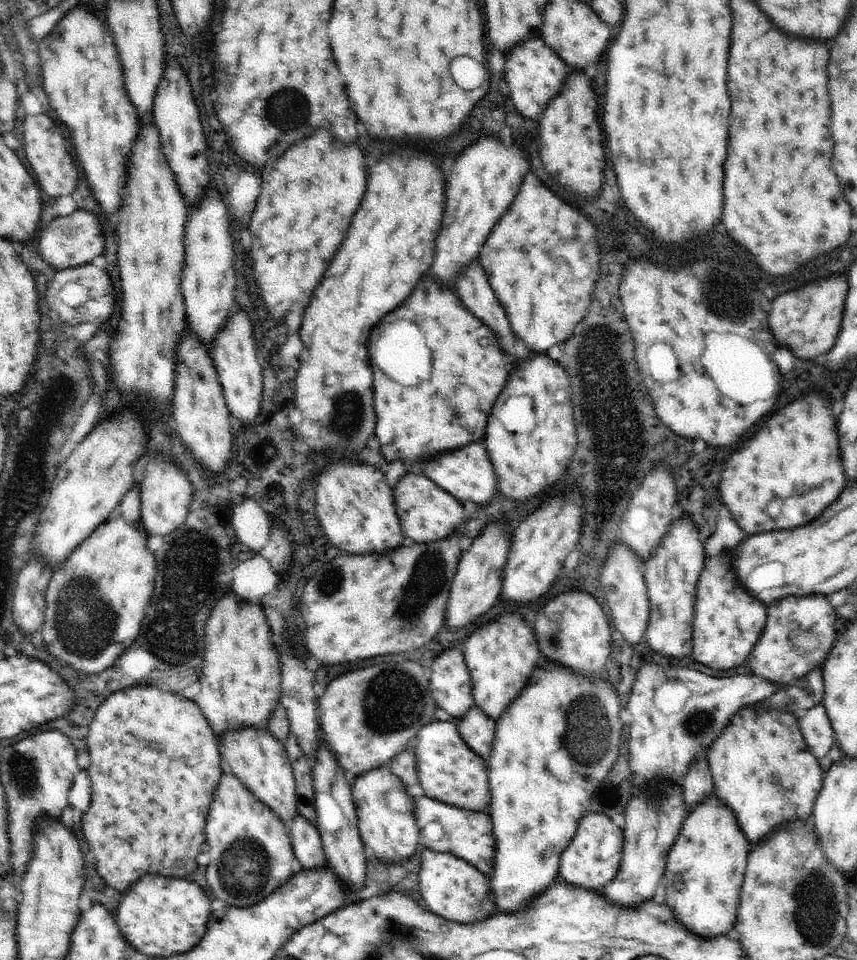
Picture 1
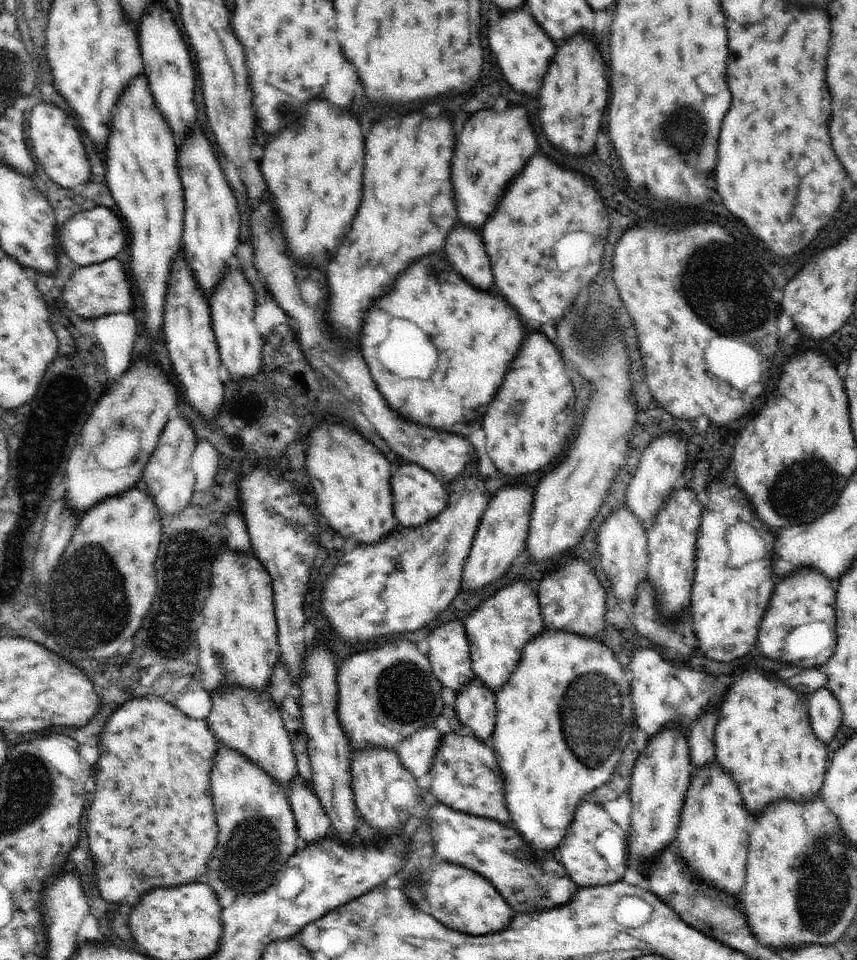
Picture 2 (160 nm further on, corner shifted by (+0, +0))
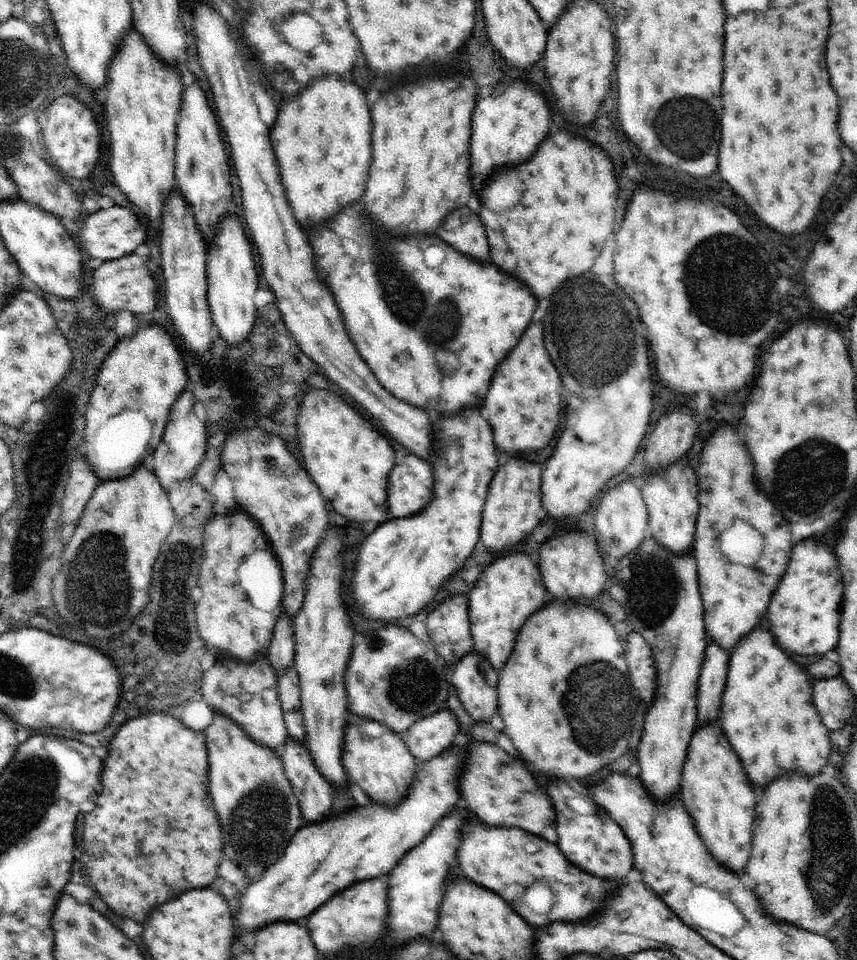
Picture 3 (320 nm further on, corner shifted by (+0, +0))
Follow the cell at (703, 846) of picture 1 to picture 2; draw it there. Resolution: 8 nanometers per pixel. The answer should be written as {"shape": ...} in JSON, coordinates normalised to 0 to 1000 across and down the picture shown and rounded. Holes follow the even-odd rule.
{"shape":[[[828,794],[810,802],[789,871],[793,877],[791,885],[807,908],[817,910],[817,915],[832,924],[845,925],[854,933],[863,931],[870,913],[873,869],[868,865],[877,865],[870,858],[873,850],[875,848],[866,838],[861,817],[856,817],[854,808],[838,794]]]}

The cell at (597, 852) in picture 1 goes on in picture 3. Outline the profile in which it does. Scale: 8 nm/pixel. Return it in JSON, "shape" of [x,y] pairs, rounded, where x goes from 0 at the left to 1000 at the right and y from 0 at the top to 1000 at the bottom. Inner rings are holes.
{"shape":[[[642,813],[637,817],[637,825],[649,845],[646,860],[651,869],[650,880],[658,892],[670,902],[702,917],[728,917],[735,904],[739,904],[737,885],[733,873],[728,871],[723,860],[709,850],[709,846],[694,838],[688,829],[669,826],[658,813]]]}

